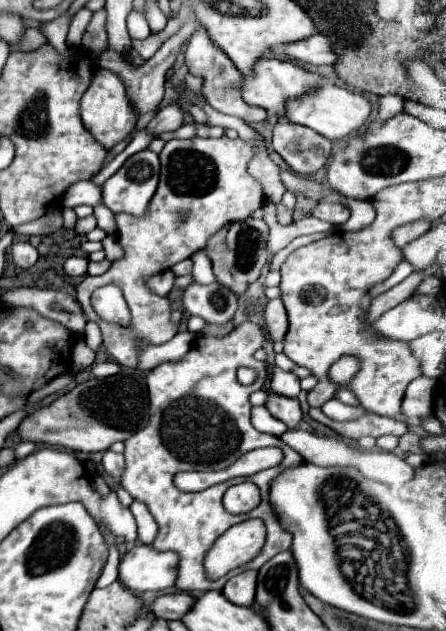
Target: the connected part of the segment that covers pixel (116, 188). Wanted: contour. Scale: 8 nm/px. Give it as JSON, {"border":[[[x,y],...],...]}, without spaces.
{"border":[[[150,149],[140,151],[126,159],[126,163],[102,185],[102,201],[112,213],[130,213],[130,215],[142,215],[156,191],[158,185],[158,171],[160,161],[158,155]]]}

